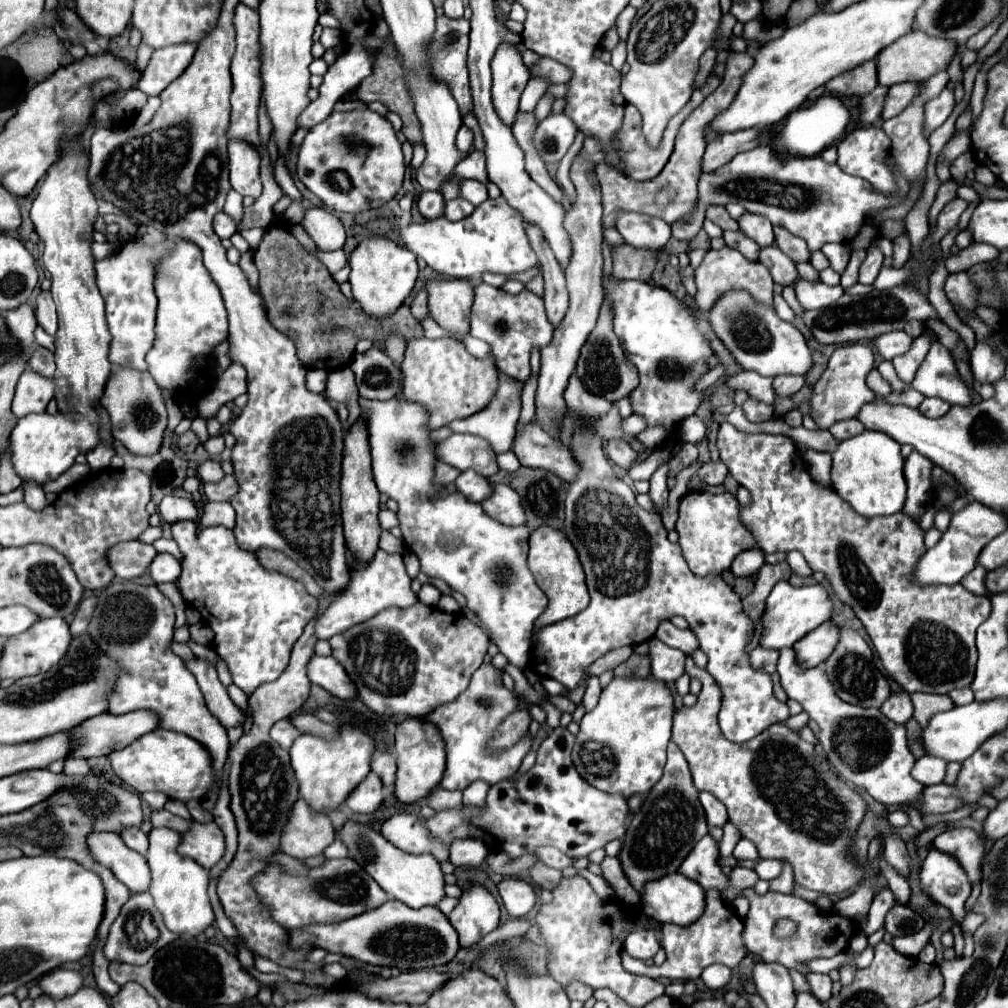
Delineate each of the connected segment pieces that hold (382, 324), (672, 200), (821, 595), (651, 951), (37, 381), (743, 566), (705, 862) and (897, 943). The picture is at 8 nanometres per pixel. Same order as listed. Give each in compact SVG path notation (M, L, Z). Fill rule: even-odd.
M275 223L275 225L269 225L267 227L267 231L265 231L265 235L263 235L263 239L261 239L261 243L259 243L259 247L255 249L255 265L257 265L257 269L259 269L259 273L261 273L261 277L259 277L259 293L261 293L261 297L263 297L263 301L265 301L265 307L267 307L267 315L269 315L269 321L273 323L273 327L277 327L281 333L285 333L293 343L295 343L295 347L297 347L297 357L301 359L301 363L305 365L305 367L309 367L309 369L327 369L327 371L333 371L333 369L339 369L339 367L345 367L349 361L351 361L351 355L353 355L353 351L355 351L355 345L357 345L357 341L359 341L359 337L361 339L371 339L371 341L385 341L389 335L401 335L401 337L405 337L405 341L409 341L409 339L419 339L419 337L423 337L423 327L421 327L421 323L411 315L411 311L409 311L409 307L407 305L401 305L399 307L399 311L395 311L393 315L389 315L389 317L385 317L385 319L377 319L377 317L367 317L363 311L361 311L361 307L359 307L359 303L357 301L351 301L351 299L347 299L343 293L341 293L341 289L339 289L339 283L335 283L333 281L333 277L331 277L331 273L327 271L327 267L313 255L313 253L309 253L293 235L291 235L291 231L289 231L289 225L283 225L283 223ZM333 285L337 285L337 289L339 289L339 293L313 293L315 289L319 289L319 291L323 291L325 287L329 287L329 291L331 291L331 287Z
M731 53L729 55L725 77L723 77L721 85L683 121L683 125L679 127L679 133L677 133L675 151L673 151L669 163L665 165L665 169L661 171L661 175L657 175L655 179L633 181L633 179L625 177L623 173L619 173L617 169L613 169L611 165L601 163L595 167L595 175L601 185L601 193L603 193L603 225L605 227L615 227L619 211L633 211L633 213L659 217L665 223L673 225L675 221L689 217L697 209L697 181L703 173L701 159L703 159L703 153L707 147L705 125L711 123L719 113L723 113L733 103L733 99L743 83L743 75L753 67L753 63L755 61L749 53Z
M779 581L773 587L771 595L767 597L767 607L763 613L763 629L761 629L759 643L763 647L773 647L773 649L793 647L809 631L813 631L821 623L829 621L833 615L833 607L835 607L835 603L821 583L793 587L789 581Z
M633 931L625 939L625 951L633 959L647 961L647 959L653 959L655 953L659 951L659 941L657 941L655 933L651 933L651 931Z
M25 369L15 389L13 413L17 417L25 417L29 413L45 413L47 403L53 399L53 391L53 379L45 379L35 371Z
M753 549L753 551L743 551L737 555L737 559L731 565L731 573L735 577L753 577L763 565L763 551Z
M705 835L697 847L689 853L689 859L681 863L681 873L689 879L701 883L705 889L723 891L729 885L729 877L721 871L719 865L719 849L711 835Z
M933 919L919 933L894 937L891 945L895 947L895 951L899 951L905 957L917 957L921 953L921 949L929 943L929 939L931 939L933 931L937 929L937 925L939 925L939 921Z

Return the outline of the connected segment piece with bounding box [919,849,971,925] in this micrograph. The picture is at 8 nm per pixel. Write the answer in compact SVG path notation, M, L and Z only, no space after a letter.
M931 849L921 865L919 885L923 895L927 895L931 901L939 905L949 907L955 921L963 925L963 905L971 893L971 885L967 881L965 871L961 871L961 865L957 865L953 857L947 857L945 853Z

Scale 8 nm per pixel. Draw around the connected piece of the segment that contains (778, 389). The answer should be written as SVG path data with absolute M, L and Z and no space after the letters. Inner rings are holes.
M781 375L781 377L773 379L773 391L775 391L775 395L791 397L791 395L795 395L803 387L803 383L805 383L805 377Z

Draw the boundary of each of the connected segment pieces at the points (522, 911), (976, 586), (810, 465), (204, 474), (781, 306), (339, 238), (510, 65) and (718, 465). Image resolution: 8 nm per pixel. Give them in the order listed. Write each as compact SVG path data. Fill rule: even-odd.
M511 877L503 879L497 885L497 889L499 889L501 901L503 901L507 913L517 919L525 917L537 901L537 895L535 895L531 883L523 881L523 879L511 879Z
M975 567L965 579L961 579L961 585L973 593L979 593L979 595L989 595L989 589L985 587L985 575L987 571L983 567Z
M807 449L803 453L803 459L807 463L807 471L813 477L813 481L823 483L825 487L831 487L831 477L829 477L829 469L831 469L831 455L829 453L821 453L821 451L813 451Z
M215 461L203 463L203 465L199 467L199 475L201 475L201 481L203 481L203 483L209 483L209 481L211 481L211 483L217 483L217 481L221 481L221 479L225 477L221 465L215 463Z
M775 295L775 311L777 311L777 315L779 315L781 319L785 319L785 321L793 321L793 319L795 319L793 309L785 303L785 299L783 299L781 295Z
M307 209L301 225L319 251L335 251L345 245L345 231L341 221L325 209Z
M501 45L491 61L493 69L493 105L499 119L511 127L517 111L519 111L519 97L531 79L529 69L523 65L521 55L517 53L515 45Z
M711 461L711 463L705 463L697 475L701 481L709 485L721 485L727 477L727 467L721 461Z

